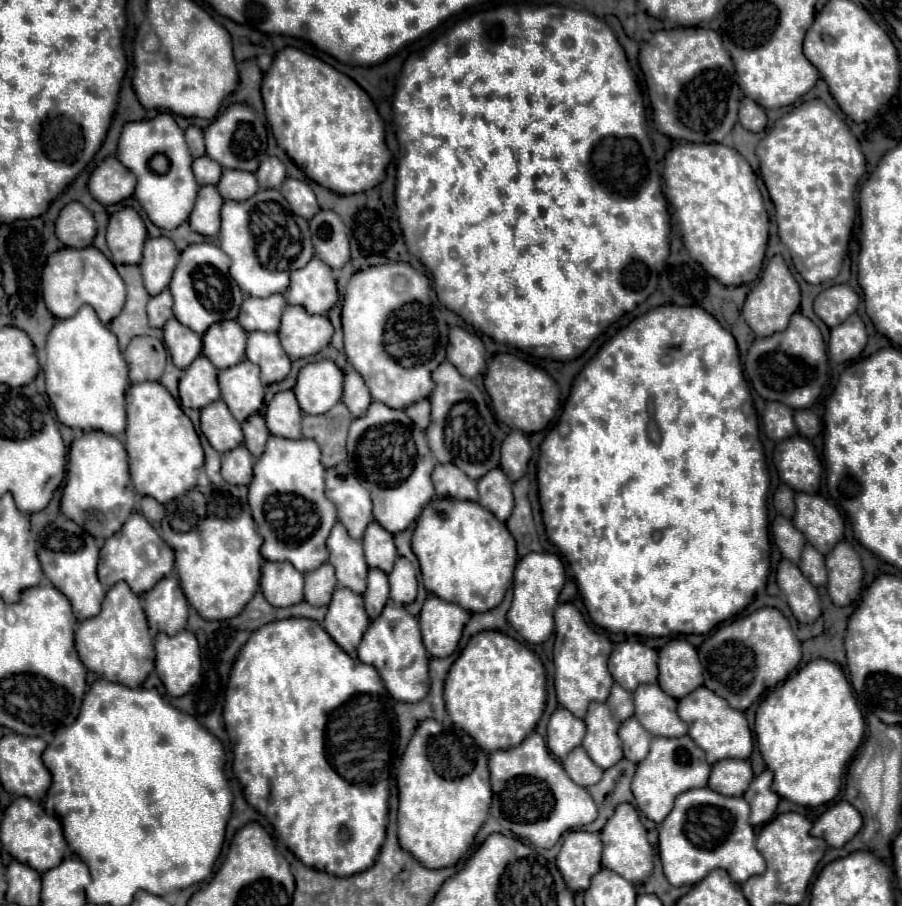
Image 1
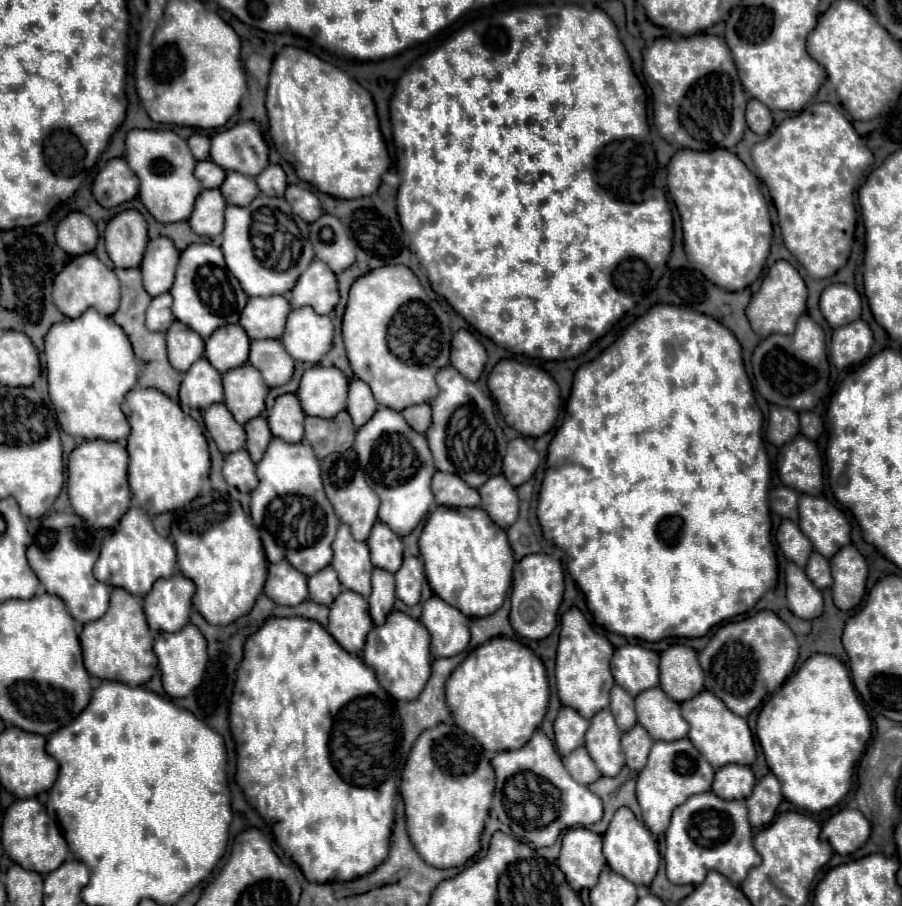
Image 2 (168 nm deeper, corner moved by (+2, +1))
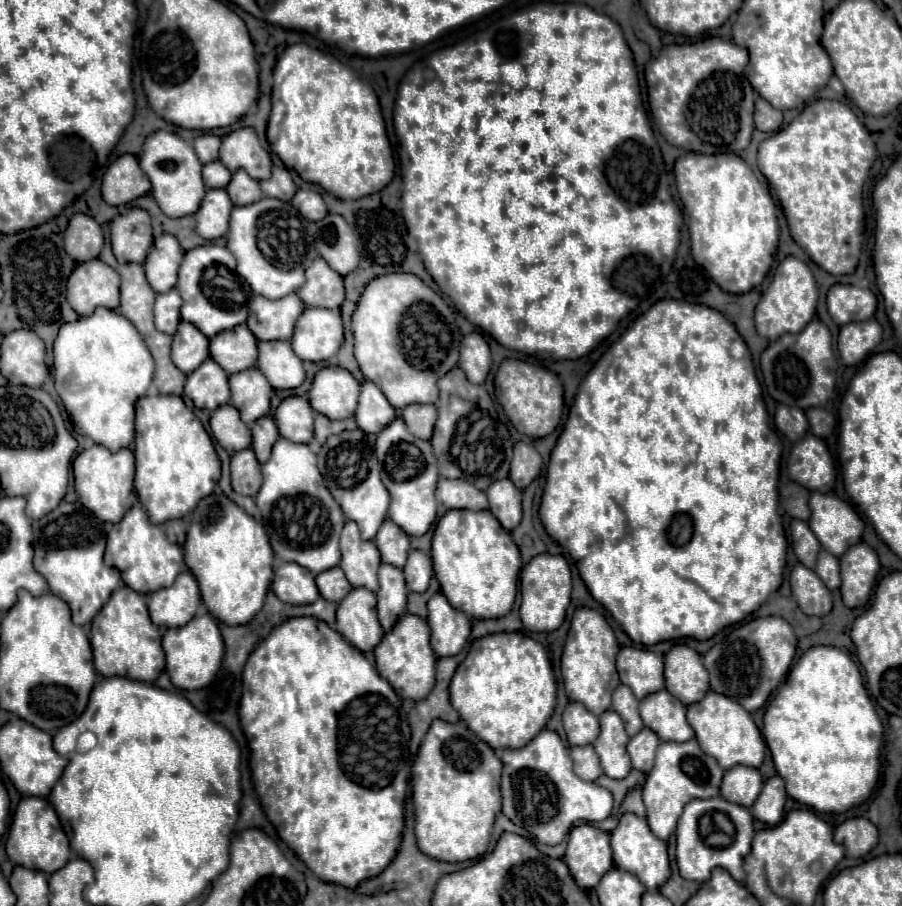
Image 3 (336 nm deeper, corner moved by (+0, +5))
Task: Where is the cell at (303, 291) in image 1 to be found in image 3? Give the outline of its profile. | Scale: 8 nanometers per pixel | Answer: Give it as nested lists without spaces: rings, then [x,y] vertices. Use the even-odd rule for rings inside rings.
[[[316,258],[316,262],[308,268],[306,282],[298,294],[306,306],[338,308],[344,302],[342,276],[336,274],[322,258]]]

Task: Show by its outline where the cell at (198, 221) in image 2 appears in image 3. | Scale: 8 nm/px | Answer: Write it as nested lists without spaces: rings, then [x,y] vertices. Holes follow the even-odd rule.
[[[208,190],[200,210],[194,214],[196,218],[196,234],[206,240],[214,240],[226,234],[228,218],[230,218],[232,202],[226,190]]]

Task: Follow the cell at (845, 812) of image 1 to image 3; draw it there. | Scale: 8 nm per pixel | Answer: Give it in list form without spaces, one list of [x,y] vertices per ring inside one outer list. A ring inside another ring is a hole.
[[[848,818],[834,830],[836,842],[846,848],[848,858],[866,856],[878,842],[878,830],[866,818]]]

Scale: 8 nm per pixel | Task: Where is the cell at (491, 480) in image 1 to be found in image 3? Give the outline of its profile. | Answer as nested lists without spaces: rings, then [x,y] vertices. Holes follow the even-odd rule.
[[[510,478],[492,482],[492,486],[488,486],[488,490],[486,490],[486,496],[488,496],[488,504],[490,504],[488,510],[500,520],[500,524],[506,530],[512,530],[520,524],[522,492],[516,490],[516,486],[512,484]]]

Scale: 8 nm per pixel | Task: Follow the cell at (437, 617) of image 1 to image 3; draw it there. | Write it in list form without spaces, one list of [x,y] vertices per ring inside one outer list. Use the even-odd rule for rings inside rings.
[[[438,592],[428,600],[428,626],[436,656],[454,656],[464,648],[472,620],[464,612],[452,608],[444,594]]]

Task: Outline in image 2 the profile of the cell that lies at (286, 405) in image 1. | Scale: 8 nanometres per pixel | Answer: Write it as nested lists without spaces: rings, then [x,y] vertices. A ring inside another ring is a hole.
[[[284,394],[276,398],[276,404],[268,416],[270,430],[276,438],[296,444],[304,438],[304,412],[296,394]]]

